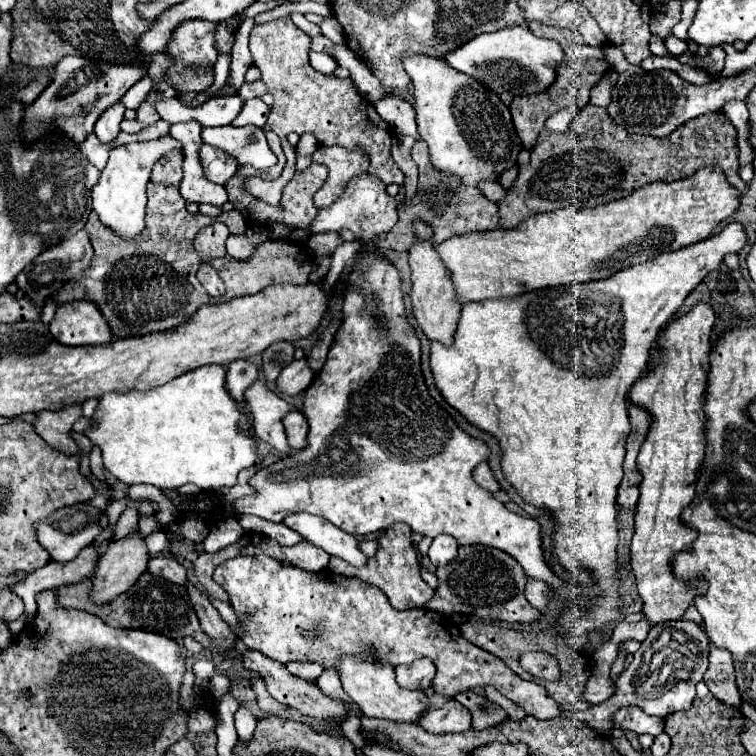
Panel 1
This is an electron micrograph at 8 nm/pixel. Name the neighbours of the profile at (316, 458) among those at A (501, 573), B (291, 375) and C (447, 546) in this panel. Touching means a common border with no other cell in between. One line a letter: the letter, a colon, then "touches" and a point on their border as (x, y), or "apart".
A: touches (500, 550)
B: touches (311, 383)
C: touches (450, 535)

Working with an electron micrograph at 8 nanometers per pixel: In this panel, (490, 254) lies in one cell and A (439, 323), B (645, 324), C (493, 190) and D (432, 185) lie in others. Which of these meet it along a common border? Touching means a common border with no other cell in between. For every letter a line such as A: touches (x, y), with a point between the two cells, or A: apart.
A: touches (448, 273)
B: touches (590, 280)
C: apart
D: touches (467, 233)

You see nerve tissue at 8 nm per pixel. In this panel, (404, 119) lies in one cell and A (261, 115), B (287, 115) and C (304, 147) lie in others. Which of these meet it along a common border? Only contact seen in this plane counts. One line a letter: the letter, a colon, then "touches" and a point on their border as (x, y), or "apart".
A: apart
B: touches (383, 118)
C: apart

